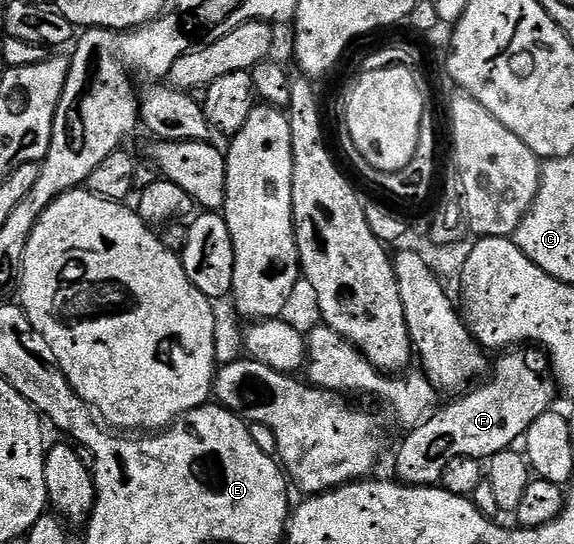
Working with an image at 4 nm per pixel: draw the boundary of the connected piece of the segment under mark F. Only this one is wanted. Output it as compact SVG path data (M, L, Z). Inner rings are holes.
M510 348L505 351L501 356L502 359L498 363L493 363L492 374L494 370L494 382L483 381L481 384L475 385L473 388L467 389L461 396L455 397L454 402L451 406L446 406L435 409L433 413L429 415L421 424L413 427L409 431L410 434L402 442L402 447L398 450L398 459L394 462L394 470L396 473L397 481L407 486L438 486L441 483L442 477L444 476L444 468L448 468L448 460L456 460L456 456L468 456L469 458L477 458L479 460L488 460L496 452L504 452L505 450L511 449L515 445L514 441L521 439L525 435L526 429L539 418L545 410L551 409L555 405L554 394L556 395L555 378L551 373L551 366L549 357L541 349L538 348Z

